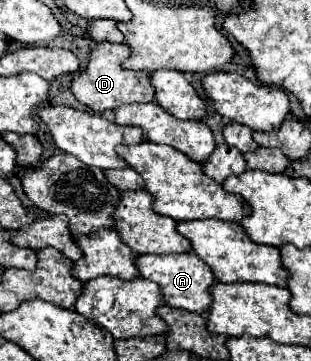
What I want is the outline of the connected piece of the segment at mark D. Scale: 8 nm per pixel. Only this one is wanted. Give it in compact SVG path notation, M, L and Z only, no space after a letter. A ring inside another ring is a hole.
M96 43L92 47L92 51L90 51L90 59L88 59L86 69L72 79L70 89L72 89L74 97L82 105L90 107L96 113L104 113L104 111L116 109L116 107L126 105L126 103L148 103L148 101L154 101L154 89L150 85L150 73L120 69L120 63L126 57L128 57L128 45L124 45L124 43L120 43L120 45Z

